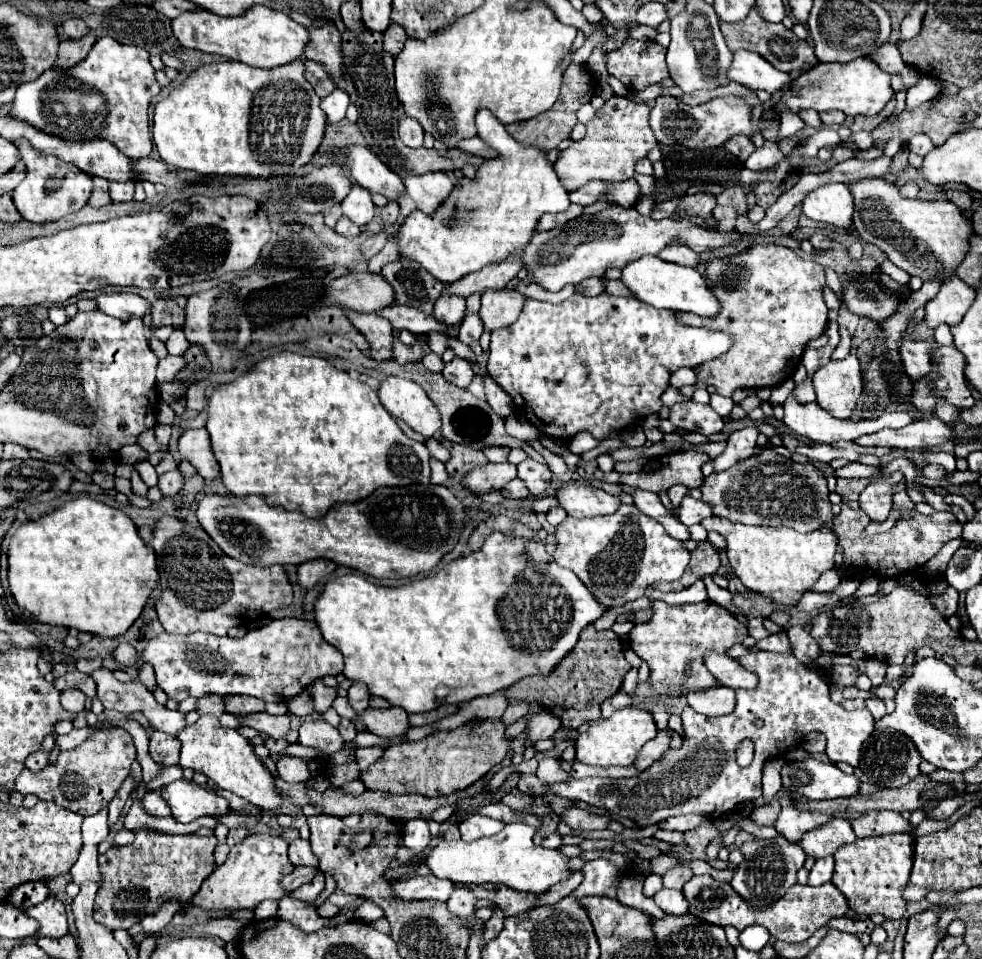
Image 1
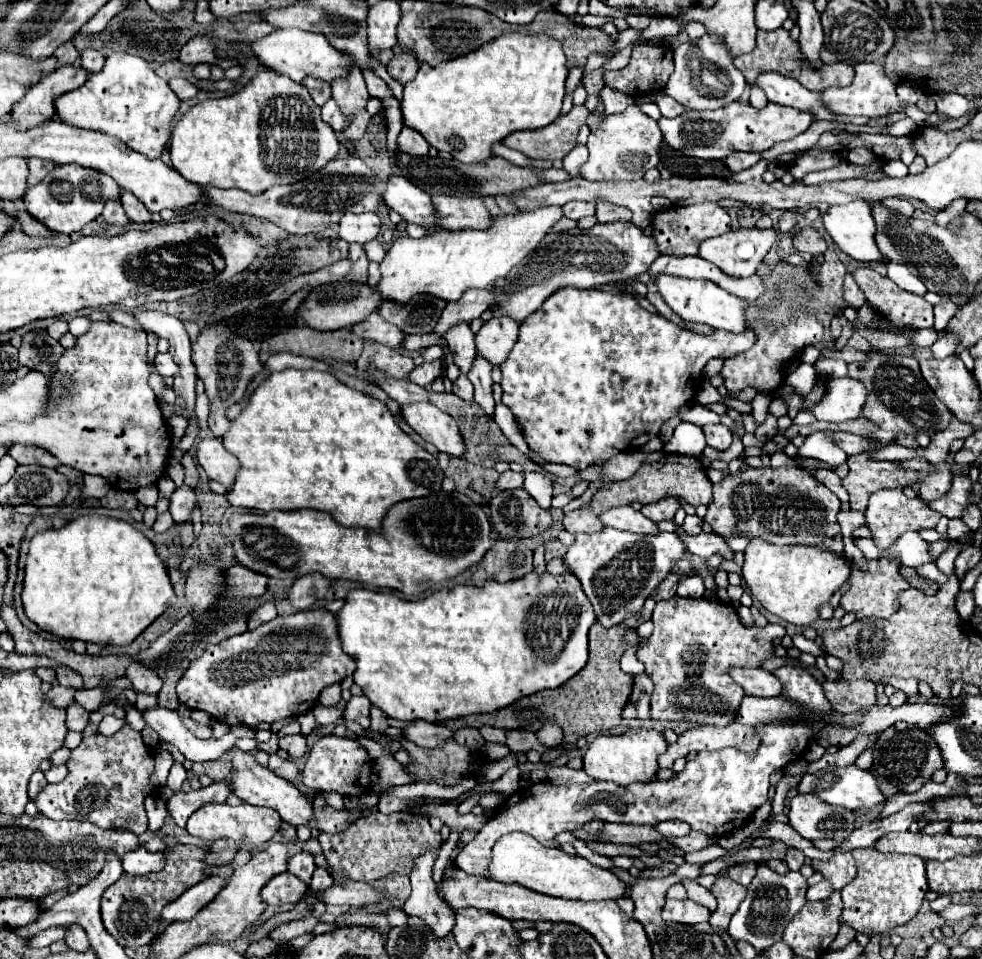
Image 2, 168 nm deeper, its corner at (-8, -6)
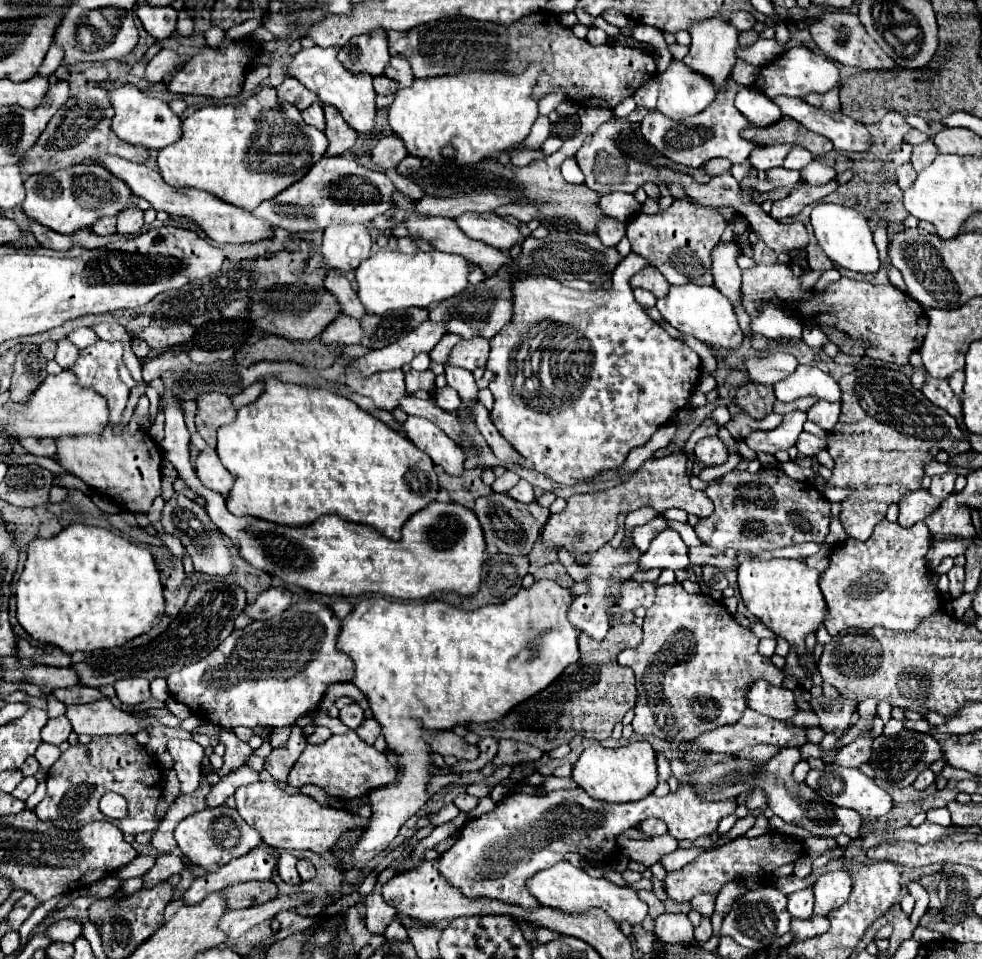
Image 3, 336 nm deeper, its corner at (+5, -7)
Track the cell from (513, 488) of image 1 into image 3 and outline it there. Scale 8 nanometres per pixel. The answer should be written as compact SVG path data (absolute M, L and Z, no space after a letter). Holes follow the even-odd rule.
M492 492L490 496L482 496L476 500L474 514L480 520L480 526L484 530L486 546L490 554L514 554L514 556L526 556L530 554L534 542L538 540L550 510L538 506L536 502L532 504L522 504L518 500L510 500L508 494L496 494Z

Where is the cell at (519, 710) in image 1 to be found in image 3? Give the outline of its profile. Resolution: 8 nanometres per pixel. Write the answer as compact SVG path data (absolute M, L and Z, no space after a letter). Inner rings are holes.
M500 740L500 748L498 748L498 754L496 758L492 760L494 766L516 766L516 764L522 764L522 762L532 762L532 760L538 760L544 752L530 746L530 744L524 744L524 742L516 742L516 740Z

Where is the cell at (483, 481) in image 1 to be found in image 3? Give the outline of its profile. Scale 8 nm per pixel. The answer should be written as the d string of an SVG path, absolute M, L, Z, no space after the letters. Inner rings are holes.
M506 470L506 474L502 474L500 478L496 478L496 482L492 484L492 490L494 492L508 492L514 484L518 484L518 480L520 480L520 476L516 472Z

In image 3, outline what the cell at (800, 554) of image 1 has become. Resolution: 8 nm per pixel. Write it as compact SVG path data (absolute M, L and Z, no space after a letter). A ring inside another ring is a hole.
M772 558L772 560L748 560L738 568L740 596L750 610L766 628L770 628L778 638L784 638L798 656L804 652L804 642L808 634L818 632L820 624L826 620L826 602L818 586L820 572L808 568L800 560Z

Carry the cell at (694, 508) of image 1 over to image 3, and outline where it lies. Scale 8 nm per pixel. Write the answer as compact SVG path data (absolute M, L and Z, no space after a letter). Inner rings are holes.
M672 528L658 534L652 540L648 552L644 552L640 556L640 560L638 560L638 568L642 572L652 570L652 568L678 570L678 568L688 568L688 566L696 574L702 572L700 566L692 566L692 562L688 558L688 546L682 542L680 534L676 530L672 530Z

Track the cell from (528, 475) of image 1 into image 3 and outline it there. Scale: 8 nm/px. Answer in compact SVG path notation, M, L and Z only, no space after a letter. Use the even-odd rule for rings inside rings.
M520 480L520 482L518 482L514 488L510 488L506 494L508 494L510 498L518 500L518 502L526 502L526 504L534 502L534 486L532 486L530 482L526 482L526 480Z

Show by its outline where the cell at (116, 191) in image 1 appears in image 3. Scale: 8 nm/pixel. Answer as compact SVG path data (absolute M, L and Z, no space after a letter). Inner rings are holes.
M134 204L132 208L126 208L118 214L118 234L138 234L144 226L142 210Z

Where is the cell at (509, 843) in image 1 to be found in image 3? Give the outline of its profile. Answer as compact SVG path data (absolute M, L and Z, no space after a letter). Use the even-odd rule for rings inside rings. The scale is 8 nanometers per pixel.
M558 862L548 870L538 872L532 880L528 880L528 890L544 904L564 914L582 914L592 908L604 910L616 924L628 920L630 924L642 924L648 914L648 906L638 898L638 894L628 886L614 886L604 878L592 878L582 868L576 868L568 862Z

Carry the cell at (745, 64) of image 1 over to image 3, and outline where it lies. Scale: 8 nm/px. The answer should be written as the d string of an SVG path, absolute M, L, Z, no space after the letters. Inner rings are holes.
M778 96L774 104L780 106L784 116L790 116L808 130L826 136L834 144L834 150L864 152L872 146L872 136L866 126L842 112L826 112L806 104L800 98L788 96Z

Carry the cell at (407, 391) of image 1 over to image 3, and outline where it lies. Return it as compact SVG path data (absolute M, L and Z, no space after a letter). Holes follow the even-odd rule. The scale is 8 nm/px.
M408 416L408 420L404 422L404 430L410 442L418 450L426 452L434 460L434 464L442 466L444 472L448 472L450 476L462 476L466 456L462 448L452 438L448 438L436 424L418 416Z

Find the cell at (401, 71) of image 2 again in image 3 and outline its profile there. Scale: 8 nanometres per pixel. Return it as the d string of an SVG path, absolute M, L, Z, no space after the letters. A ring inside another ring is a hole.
M376 76L374 78L374 90L378 96L388 96L388 94L394 94L398 90L398 84L386 76Z

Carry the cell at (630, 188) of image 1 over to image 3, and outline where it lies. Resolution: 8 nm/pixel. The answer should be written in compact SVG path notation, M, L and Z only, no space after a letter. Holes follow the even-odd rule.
M606 218L598 226L598 238L604 246L616 246L624 238L624 224L616 222L614 218Z

